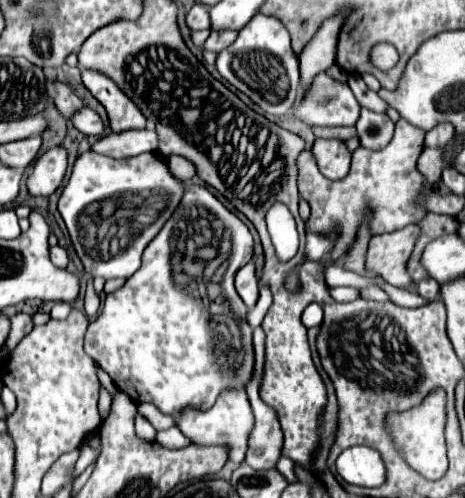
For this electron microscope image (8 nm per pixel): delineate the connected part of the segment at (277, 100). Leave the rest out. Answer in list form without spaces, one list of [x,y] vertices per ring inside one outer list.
[[[256,13],[256,17],[252,17],[248,25],[238,31],[236,41],[218,55],[216,69],[230,85],[248,95],[266,113],[284,115],[296,101],[300,81],[298,59],[290,49],[288,29],[276,17]]]

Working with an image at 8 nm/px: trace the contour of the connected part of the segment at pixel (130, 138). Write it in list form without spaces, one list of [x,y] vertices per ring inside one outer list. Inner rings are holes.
[[[130,129],[122,133],[108,133],[90,147],[90,151],[114,159],[126,159],[156,149],[158,149],[158,135],[154,129]]]

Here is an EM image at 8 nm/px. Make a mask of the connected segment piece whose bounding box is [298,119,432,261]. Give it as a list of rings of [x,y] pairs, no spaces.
[[[400,119],[396,123],[396,131],[388,147],[380,151],[358,147],[352,153],[348,177],[340,181],[330,181],[320,173],[316,159],[310,153],[312,145],[300,153],[298,189],[302,199],[306,199],[312,207],[312,215],[306,221],[306,231],[310,233],[338,231],[334,249],[330,253],[332,261],[340,261],[352,249],[358,229],[366,223],[368,215],[370,223],[366,223],[366,227],[370,229],[370,233],[396,231],[410,223],[418,223],[426,217],[428,211],[420,203],[420,197],[428,195],[432,189],[424,185],[424,177],[416,169],[416,161],[424,149],[424,135],[426,133],[422,129],[414,129],[408,121]]]

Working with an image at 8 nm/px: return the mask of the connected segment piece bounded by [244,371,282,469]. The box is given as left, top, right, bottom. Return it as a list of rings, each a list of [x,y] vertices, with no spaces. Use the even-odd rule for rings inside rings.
[[[256,371],[246,387],[256,425],[250,435],[250,445],[244,463],[254,469],[276,469],[276,463],[282,455],[282,429],[276,411],[270,405],[264,405],[264,401],[260,399],[260,381],[262,373]]]

